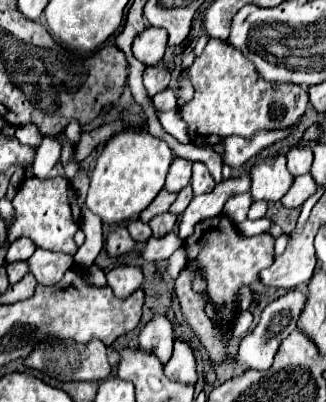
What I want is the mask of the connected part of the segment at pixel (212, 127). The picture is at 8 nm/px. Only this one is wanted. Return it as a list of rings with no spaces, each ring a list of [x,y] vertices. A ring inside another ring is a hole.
[[[208,40],[204,52],[180,78],[188,78],[194,86],[194,98],[180,106],[178,112],[188,124],[192,142],[198,146],[214,146],[232,134],[250,138],[260,130],[286,130],[304,116],[308,106],[308,92],[304,86],[272,86],[264,82],[250,60],[228,40]]]

